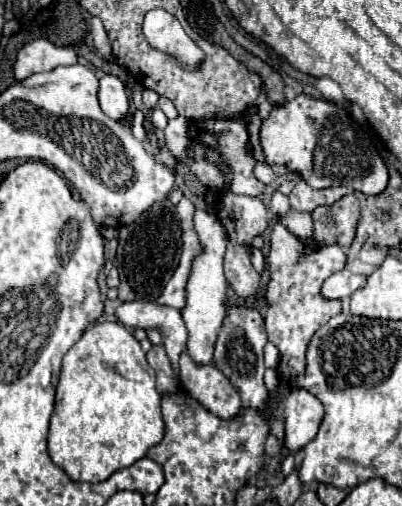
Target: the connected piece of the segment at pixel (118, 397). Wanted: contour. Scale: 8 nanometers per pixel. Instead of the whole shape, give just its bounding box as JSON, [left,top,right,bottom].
[49,322,165,482]

